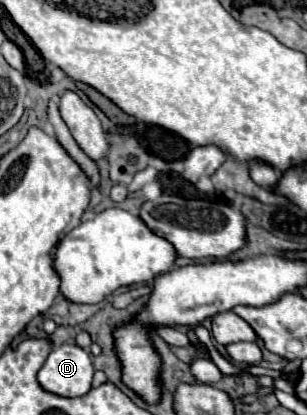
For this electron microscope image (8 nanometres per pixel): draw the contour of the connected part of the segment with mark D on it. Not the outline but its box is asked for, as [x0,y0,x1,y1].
[37,343,93,397]

